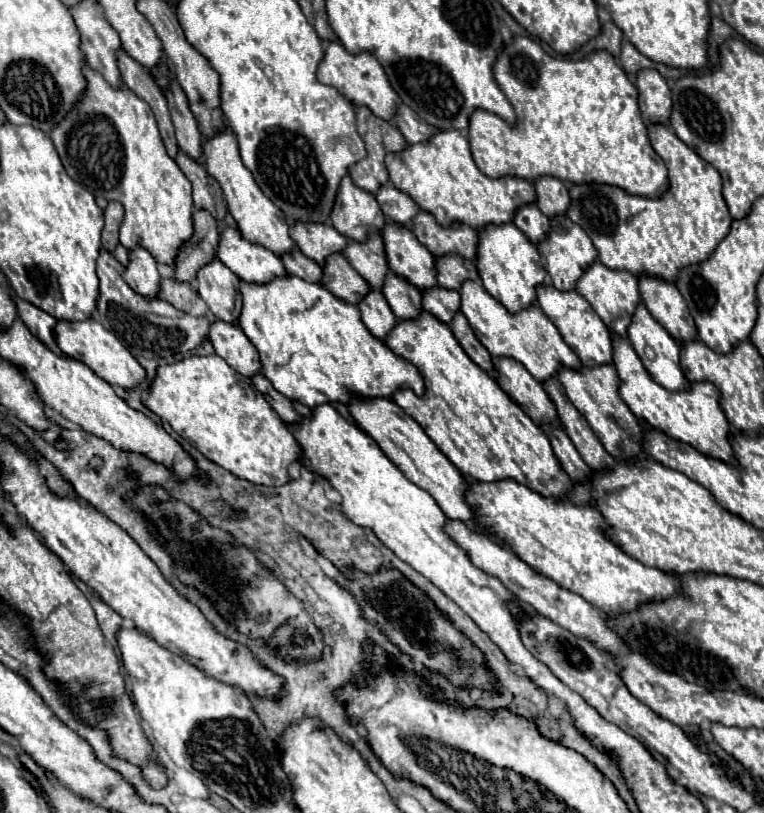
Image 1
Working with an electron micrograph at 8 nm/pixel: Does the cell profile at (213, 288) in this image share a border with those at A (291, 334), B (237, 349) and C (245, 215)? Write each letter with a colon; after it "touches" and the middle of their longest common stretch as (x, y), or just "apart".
A: touches (241, 301)
B: touches (222, 319)
C: apart

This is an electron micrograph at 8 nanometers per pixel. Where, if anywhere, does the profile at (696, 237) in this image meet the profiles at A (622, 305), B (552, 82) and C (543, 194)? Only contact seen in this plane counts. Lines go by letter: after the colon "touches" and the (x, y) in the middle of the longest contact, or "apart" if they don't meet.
A: touches (616, 269)
B: touches (625, 189)
C: touches (569, 198)

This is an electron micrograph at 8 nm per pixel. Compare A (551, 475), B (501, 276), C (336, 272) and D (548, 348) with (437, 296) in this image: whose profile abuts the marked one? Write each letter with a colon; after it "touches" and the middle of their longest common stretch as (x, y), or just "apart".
A: touches (435, 316)
B: apart
C: apart
D: touches (458, 300)

